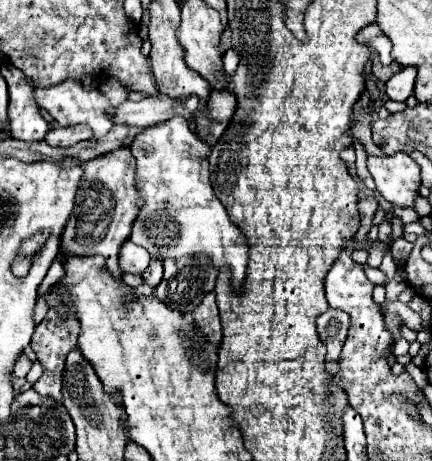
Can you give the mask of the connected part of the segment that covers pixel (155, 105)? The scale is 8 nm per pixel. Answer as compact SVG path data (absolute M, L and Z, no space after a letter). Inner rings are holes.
M164 94L160 98L144 98L140 102L126 100L114 110L112 122L114 124L132 124L132 126L138 126L138 128L148 128L152 124L166 122L174 114L180 114L192 124L190 116L198 110L198 106L200 104L198 104L196 98L186 100L186 104L180 106Z

